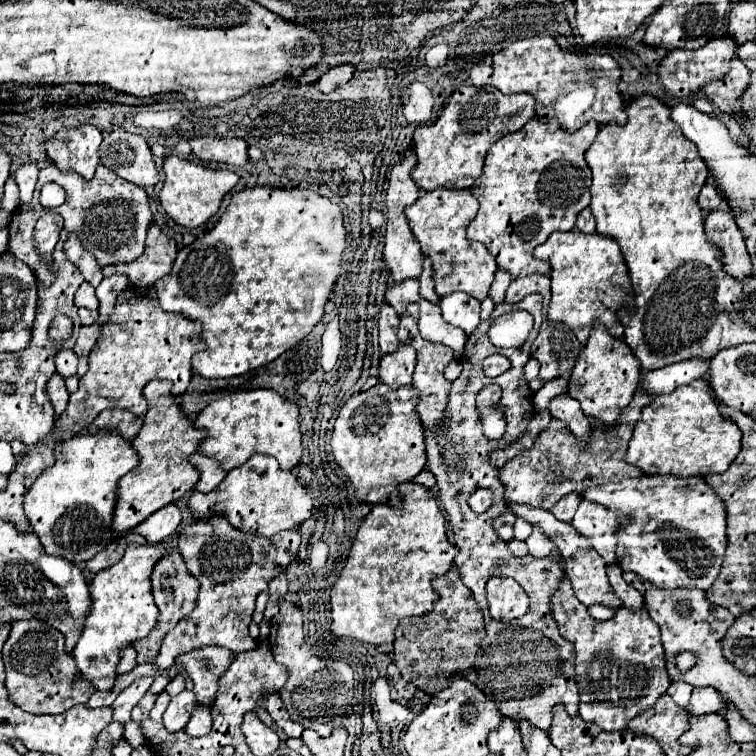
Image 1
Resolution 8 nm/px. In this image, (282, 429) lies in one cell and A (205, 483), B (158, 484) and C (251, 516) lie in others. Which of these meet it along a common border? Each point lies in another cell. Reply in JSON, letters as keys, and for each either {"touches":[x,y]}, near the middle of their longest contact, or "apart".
{"A":{"touches":[214,459]},"B":{"touches":[199,428]},"C":{"touches":[261,454]}}

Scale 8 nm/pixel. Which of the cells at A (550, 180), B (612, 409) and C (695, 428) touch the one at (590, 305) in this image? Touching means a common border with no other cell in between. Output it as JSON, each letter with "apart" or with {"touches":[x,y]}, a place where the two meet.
{"A":{"touches":[543,242]},"B":{"touches":[605,328]},"C":"apart"}

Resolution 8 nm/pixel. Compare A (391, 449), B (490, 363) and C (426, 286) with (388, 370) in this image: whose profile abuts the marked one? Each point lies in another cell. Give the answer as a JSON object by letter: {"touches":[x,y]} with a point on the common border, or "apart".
{"A":{"touches":[392,388]},"B":"apart","C":"apart"}

